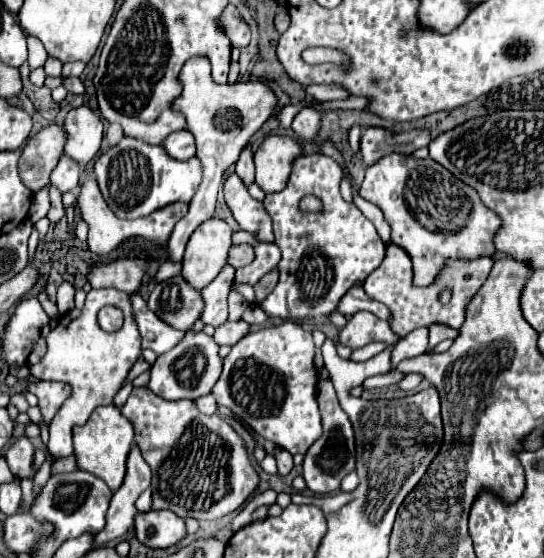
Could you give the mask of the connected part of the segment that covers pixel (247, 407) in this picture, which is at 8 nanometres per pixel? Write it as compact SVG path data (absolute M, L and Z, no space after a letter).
M286 320L272 328L254 330L234 344L224 358L222 376L212 394L218 406L230 408L258 436L276 442L276 446L284 446L292 456L304 454L322 434L316 404L318 372L312 360L314 340L300 322Z

